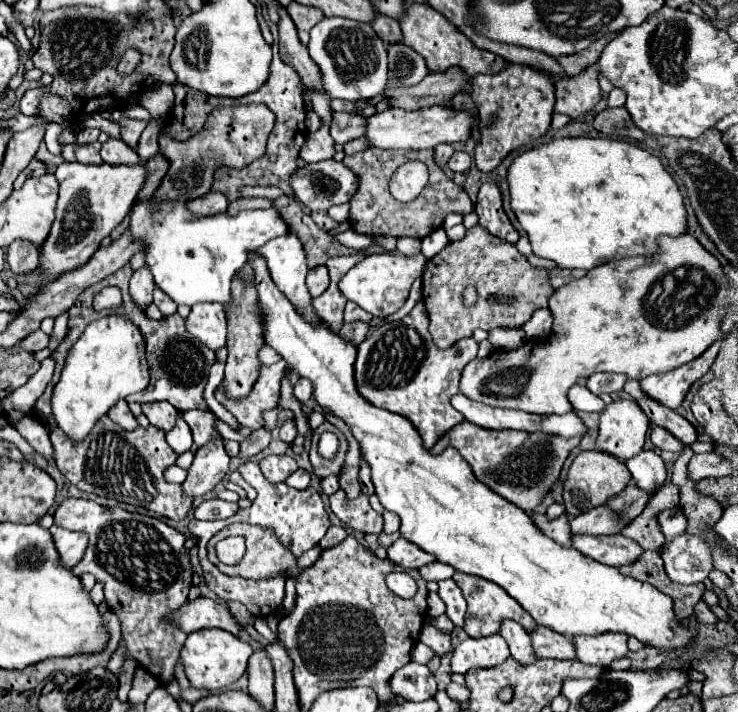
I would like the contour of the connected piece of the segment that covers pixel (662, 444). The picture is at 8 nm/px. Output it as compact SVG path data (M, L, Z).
M652 425L650 439L652 439L654 447L658 447L658 449L666 449L666 451L682 451L684 449L682 441L678 441L676 437L672 437L672 433L668 433L660 425Z

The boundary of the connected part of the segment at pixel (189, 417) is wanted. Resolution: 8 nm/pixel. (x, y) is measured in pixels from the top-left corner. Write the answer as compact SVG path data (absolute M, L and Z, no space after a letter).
M200 409L184 411L182 419L190 425L192 435L194 435L194 443L198 447L202 447L210 441L220 441L222 439L222 435L216 429L216 415L212 411L200 411Z

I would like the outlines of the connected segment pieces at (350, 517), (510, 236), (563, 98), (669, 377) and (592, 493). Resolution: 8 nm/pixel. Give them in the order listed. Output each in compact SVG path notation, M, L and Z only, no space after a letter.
M340 489L334 495L330 495L330 507L334 515L346 523L350 529L360 533L382 533L382 515L378 515L366 495L360 495L358 499L350 501L346 499L346 493Z
M482 185L482 189L478 191L476 215L478 223L488 229L488 233L510 243L518 241L518 231L506 219L506 213L502 209L502 195L496 185Z
M590 65L574 77L556 79L556 113L580 117L600 101L598 69Z
M716 341L708 351L704 351L698 359L690 363L642 379L640 383L644 387L644 393L650 393L650 397L654 397L656 401L660 401L670 409L676 409L684 401L692 383L698 381L702 375L706 375L706 371L712 367L718 349L720 349L720 341Z
M592 449L592 451L580 451L576 459L572 461L568 469L568 479L564 483L564 501L566 501L566 513L568 517L574 517L576 513L584 509L592 509L598 505L604 505L604 501L616 493L620 493L628 483L632 481L628 467L620 463L614 455Z

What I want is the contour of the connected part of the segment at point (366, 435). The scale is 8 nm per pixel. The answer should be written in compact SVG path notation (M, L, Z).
M250 253L248 265L254 271L258 309L262 317L266 345L280 353L290 373L298 373L300 377L312 381L312 397L322 409L326 409L328 415L342 419L350 427L354 439L360 445L362 459L370 465L376 495L386 511L392 511L400 517L400 535L404 539L412 541L426 553L432 553L438 561L452 565L460 573L476 575L504 587L504 591L514 597L534 617L536 623L548 625L562 635L596 635L604 631L622 631L626 635L638 637L646 645L654 645L660 649L678 649L690 641L694 631L690 633L688 627L676 621L672 613L672 599L668 595L660 593L648 583L624 577L616 567L584 557L574 547L566 549L558 545L556 541L546 537L536 527L532 517L528 517L520 507L504 501L498 493L480 483L474 477L470 465L460 457L454 447L446 447L440 455L430 453L424 447L418 429L414 429L414 425L404 415L368 403L358 393L354 379L358 347L350 339L344 339L336 331L332 331L326 323L308 321L302 313L298 313L290 299L272 281L264 257L260 257L258 253Z

